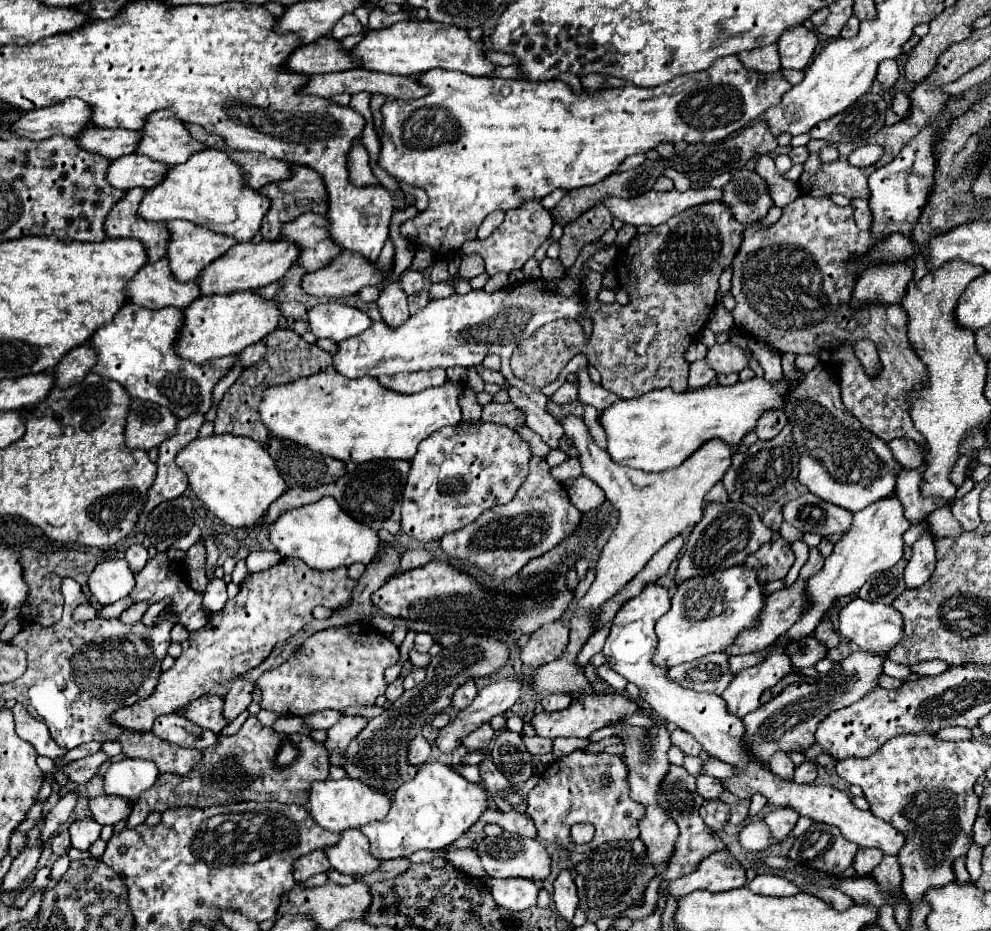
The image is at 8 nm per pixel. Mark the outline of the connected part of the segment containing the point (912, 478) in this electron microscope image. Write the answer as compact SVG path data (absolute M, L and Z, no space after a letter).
M901 469L897 477L897 497L901 499L905 507L905 515L911 521L911 525L919 523L925 515L935 511L937 507L943 505L943 501L933 499L933 497L923 497L919 491L921 485L921 473L915 469Z

